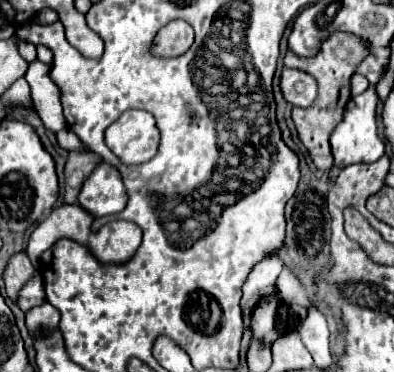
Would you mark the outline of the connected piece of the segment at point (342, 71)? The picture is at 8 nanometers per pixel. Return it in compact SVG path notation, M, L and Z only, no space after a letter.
M337 31L335 35L331 35L323 45L321 51L315 57L297 57L291 51L287 51L285 55L285 67L291 69L301 69L309 75L315 77L319 91L317 91L317 99L311 107L300 108L293 107L291 117L297 131L299 131L299 139L303 141L303 145L307 147L313 163L317 165L317 169L331 169L333 165L333 157L331 157L331 147L329 147L329 135L335 129L335 125L341 121L343 117L343 109L349 101L349 79L355 73L355 67L363 61L363 57L367 55L363 41L351 33L341 33Z

